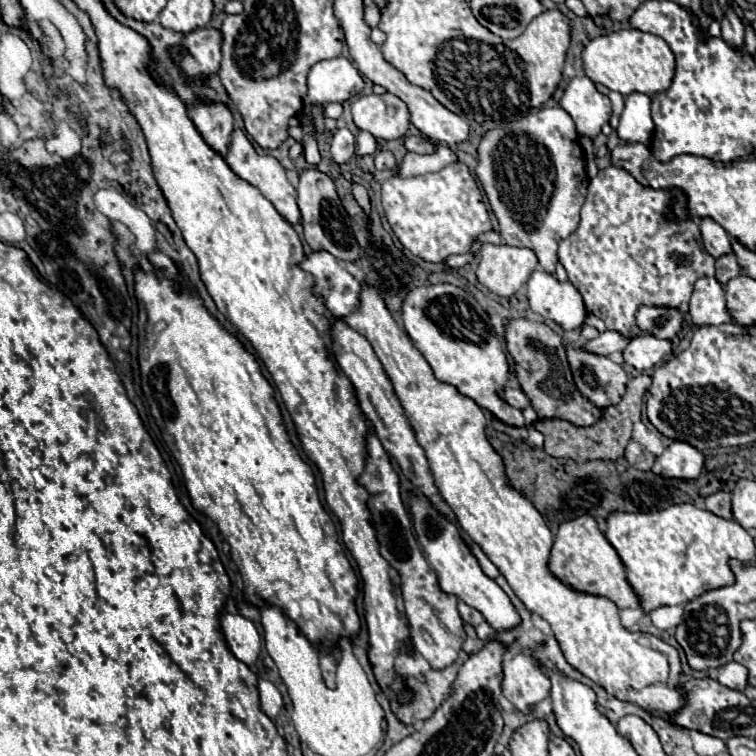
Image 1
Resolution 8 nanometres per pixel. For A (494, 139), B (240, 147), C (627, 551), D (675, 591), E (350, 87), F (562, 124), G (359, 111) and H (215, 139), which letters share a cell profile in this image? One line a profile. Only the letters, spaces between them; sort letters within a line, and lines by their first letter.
A F
B
C D
E
G
H

